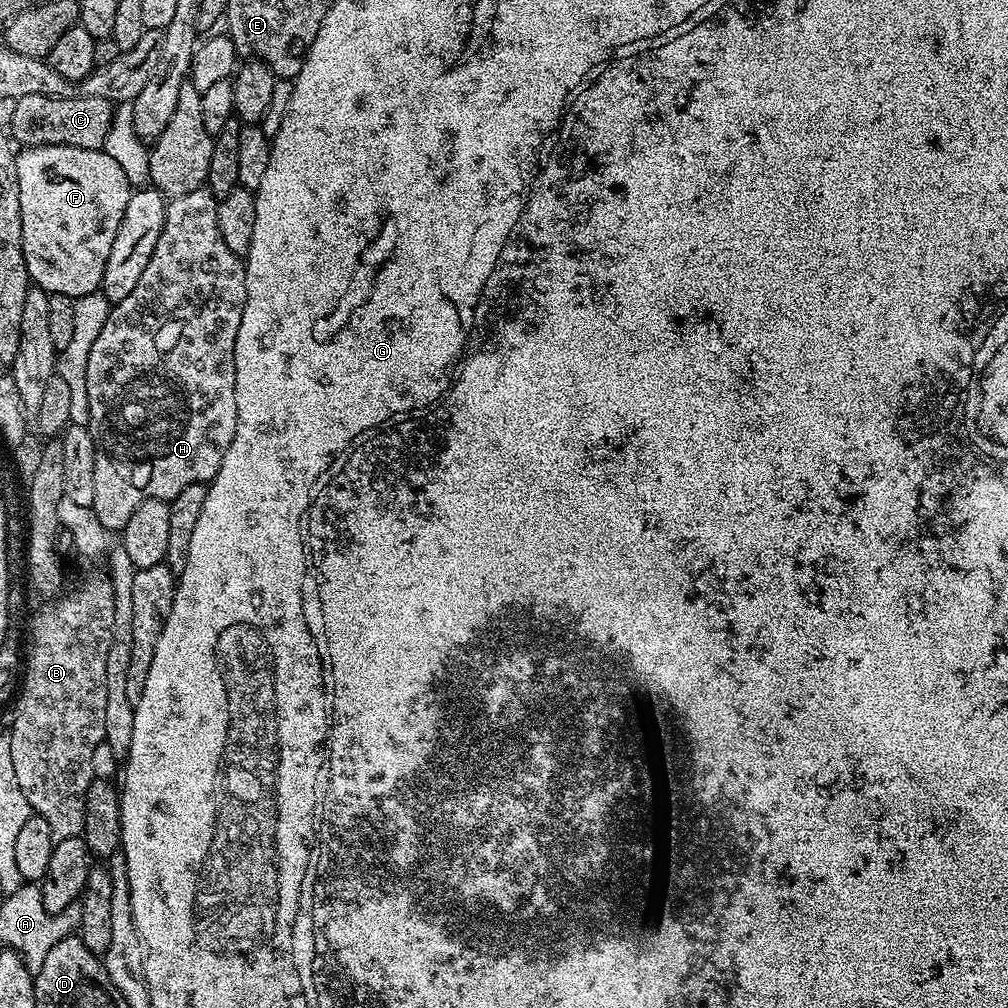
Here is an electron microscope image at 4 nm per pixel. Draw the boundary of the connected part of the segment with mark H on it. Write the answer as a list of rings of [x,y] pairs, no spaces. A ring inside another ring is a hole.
[[[206,186],[198,190],[190,190],[190,194],[171,197],[167,201],[168,209],[162,226],[162,234],[158,234],[158,246],[154,246],[154,254],[150,254],[150,262],[146,270],[142,270],[142,278],[134,285],[127,298],[111,305],[111,312],[106,318],[97,341],[90,349],[89,362],[86,367],[86,391],[89,398],[89,422],[87,429],[94,438],[94,502],[91,510],[109,530],[123,530],[130,514],[142,506],[147,500],[167,500],[171,502],[175,496],[182,494],[186,486],[208,484],[218,474],[222,466],[222,458],[226,458],[226,450],[236,433],[238,406],[236,405],[236,371],[234,370],[234,342],[238,338],[238,326],[242,326],[242,310],[246,306],[248,293],[248,275],[244,269],[245,261],[222,242],[222,230],[218,230],[218,201]]]

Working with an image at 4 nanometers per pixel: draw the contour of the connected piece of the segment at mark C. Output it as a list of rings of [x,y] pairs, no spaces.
[[[30,94],[17,100],[14,106],[10,136],[17,145],[24,148],[61,144],[62,146],[103,149],[107,132],[111,128],[113,111],[112,101],[106,98],[94,98],[83,94],[75,96]]]

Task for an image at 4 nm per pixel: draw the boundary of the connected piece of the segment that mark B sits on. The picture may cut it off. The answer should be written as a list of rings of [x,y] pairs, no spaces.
[[[107,575],[92,576],[85,584],[80,584],[69,596],[61,595],[51,602],[45,603],[44,609],[32,620],[32,649],[26,652],[26,667],[22,672],[22,683],[15,697],[16,713],[12,716],[12,732],[7,733],[10,742],[10,754],[14,761],[14,774],[18,774],[18,786],[22,786],[22,794],[26,794],[26,802],[32,808],[33,813],[41,816],[50,824],[57,841],[79,836],[84,830],[84,799],[86,790],[92,781],[92,767],[90,762],[94,759],[94,746],[104,743],[106,734],[106,658],[110,654],[112,645],[112,632],[116,629],[114,622],[114,586]]]

